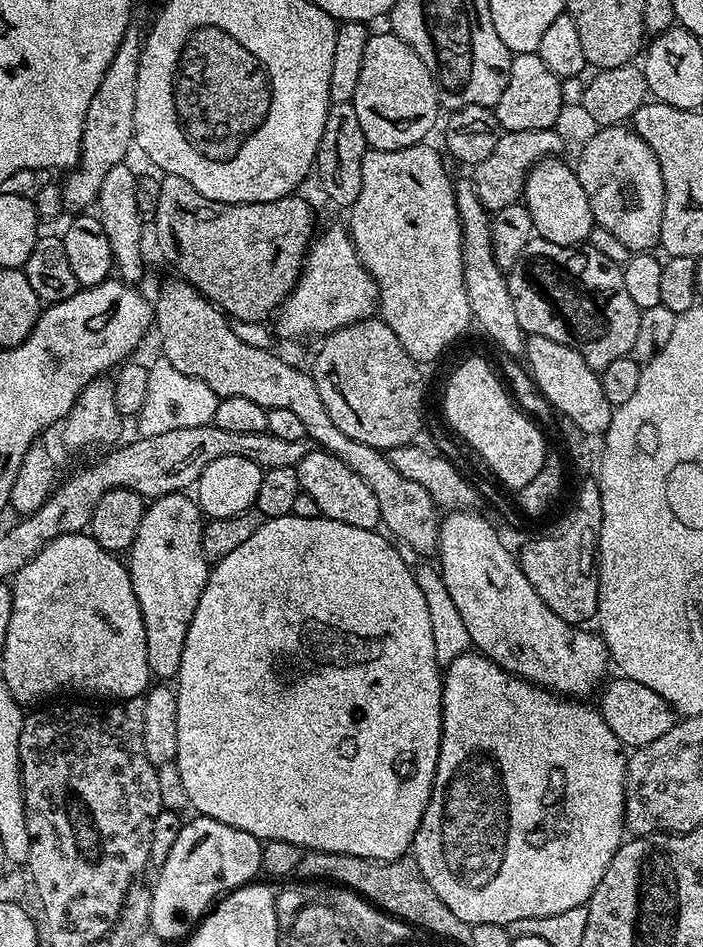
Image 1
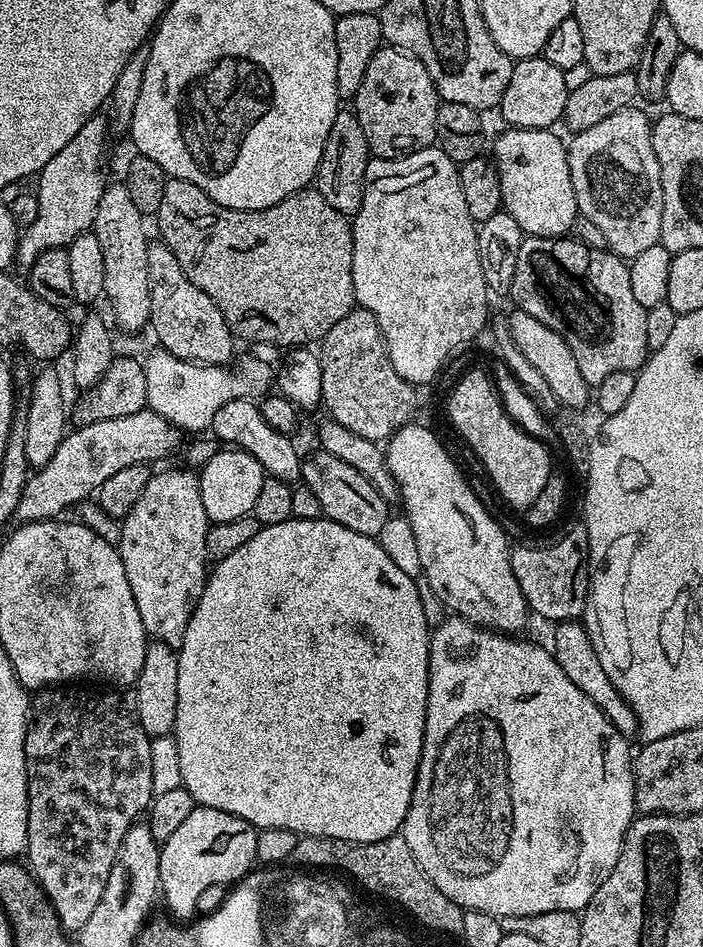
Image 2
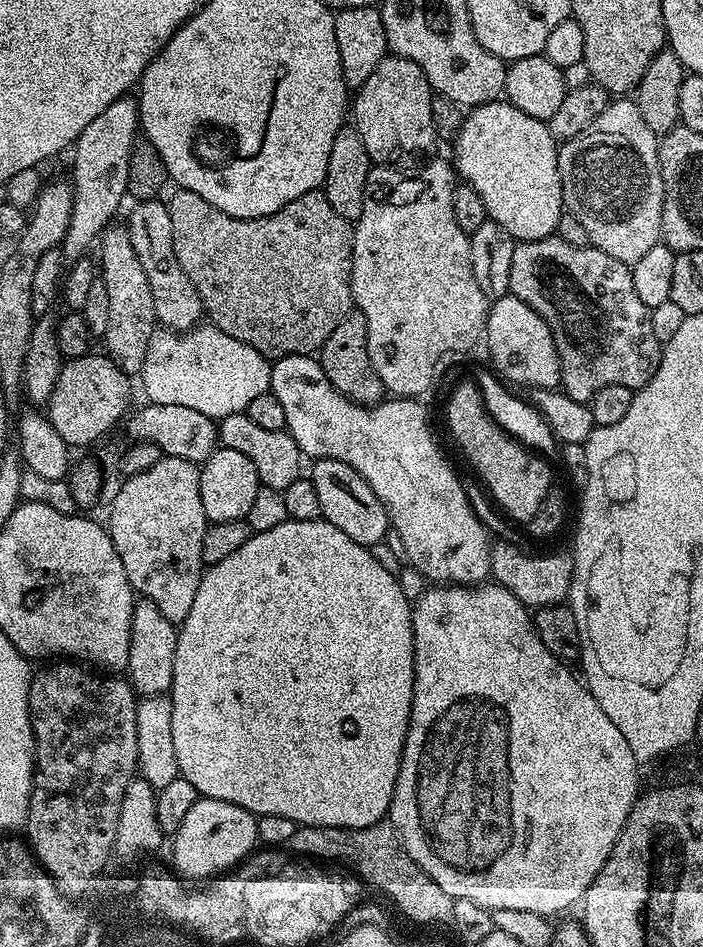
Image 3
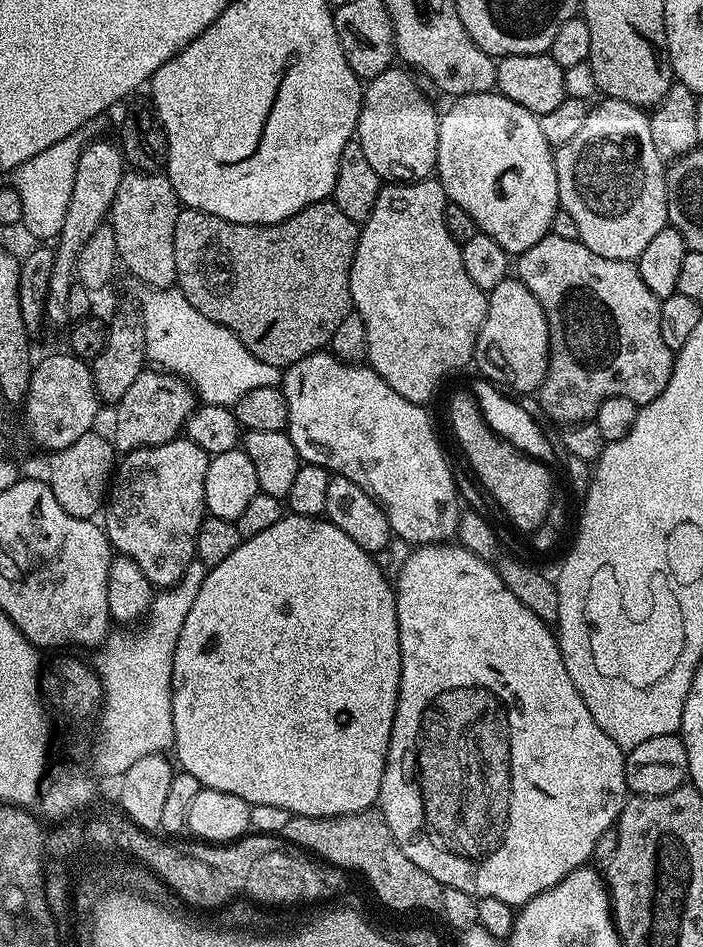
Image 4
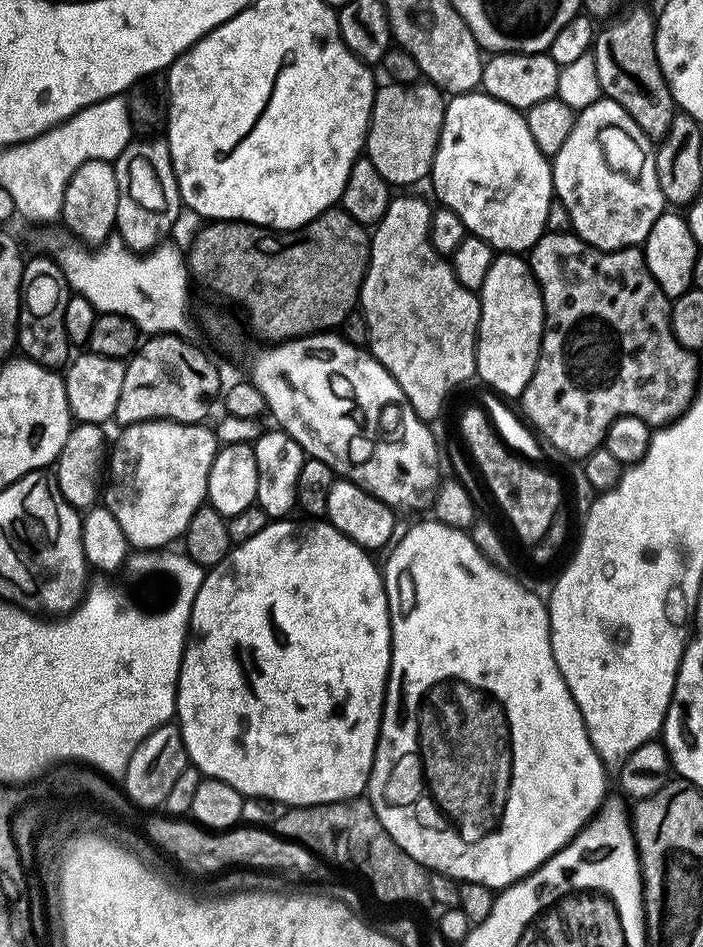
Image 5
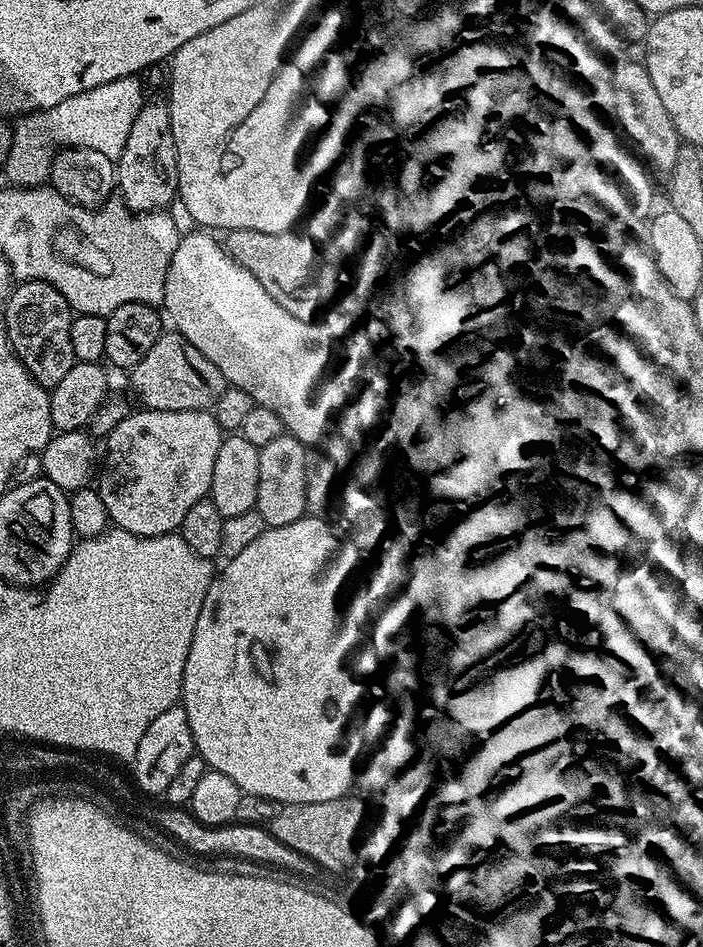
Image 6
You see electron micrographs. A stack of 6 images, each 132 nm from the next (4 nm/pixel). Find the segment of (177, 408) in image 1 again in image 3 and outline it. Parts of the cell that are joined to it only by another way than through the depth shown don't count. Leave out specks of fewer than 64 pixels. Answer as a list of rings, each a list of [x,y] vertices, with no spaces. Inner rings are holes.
[[[197,326],[191,332],[171,330],[153,332],[150,346],[146,350],[144,369],[138,376],[139,379],[144,379],[144,392],[151,403],[187,406],[190,410],[198,410],[201,414],[206,414],[219,422],[223,416],[247,412],[250,402],[258,398],[258,394],[271,389],[272,364],[269,357],[254,350],[254,346],[246,346],[246,342],[238,342],[238,338],[230,338],[230,334],[222,334],[222,330],[217,328]]]

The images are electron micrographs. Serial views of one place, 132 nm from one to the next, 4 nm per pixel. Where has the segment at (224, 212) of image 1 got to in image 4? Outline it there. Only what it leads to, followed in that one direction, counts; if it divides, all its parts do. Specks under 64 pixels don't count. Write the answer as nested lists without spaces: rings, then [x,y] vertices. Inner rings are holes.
[[[330,198],[319,200],[310,206],[306,206],[298,214],[294,214],[289,220],[284,220],[280,224],[239,224],[238,222],[230,222],[226,218],[218,218],[214,214],[206,214],[202,210],[181,207],[178,218],[174,222],[175,287],[180,289],[180,293],[184,295],[186,302],[190,302],[190,306],[194,306],[194,310],[198,310],[198,314],[206,314],[206,318],[210,318],[210,322],[218,322],[218,326],[226,326],[226,330],[230,330],[230,334],[234,334],[238,338],[238,342],[242,342],[242,346],[246,346],[246,350],[250,350],[250,354],[254,354],[254,358],[262,358],[262,362],[270,362],[270,366],[274,366],[281,370],[287,370],[294,362],[302,362],[302,358],[306,358],[311,352],[327,349],[334,338],[334,330],[338,330],[338,325],[342,323],[342,318],[346,318],[353,311],[354,305],[352,302],[352,295],[350,294],[350,266],[354,262],[354,254],[356,253],[356,247],[360,241],[360,229],[361,225],[355,224],[350,218],[346,218],[346,214],[342,214],[342,210],[338,210],[338,206]]]

